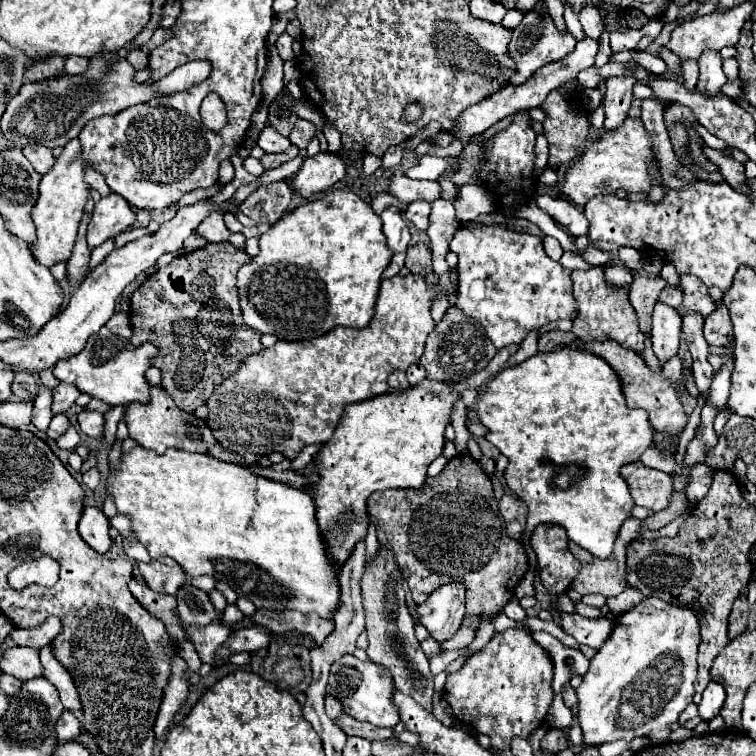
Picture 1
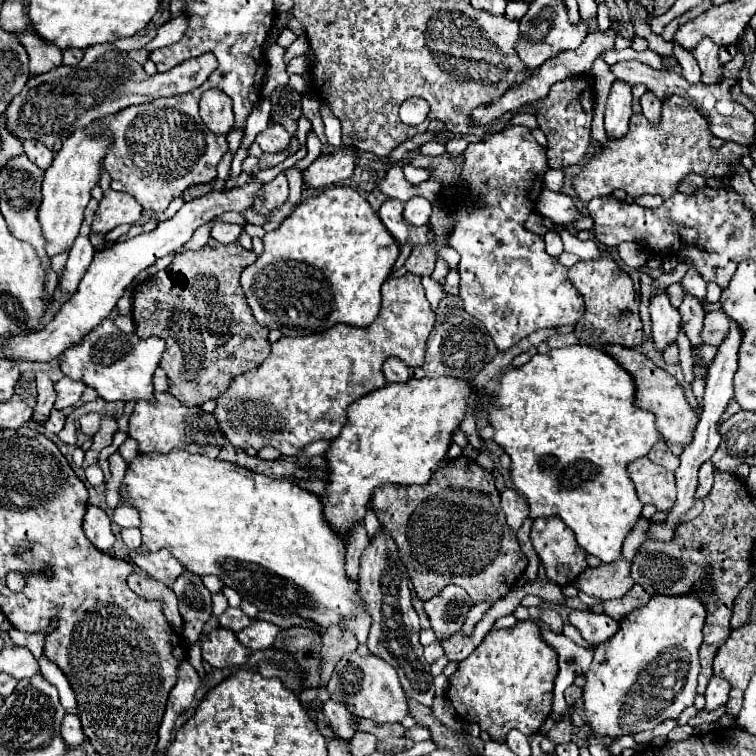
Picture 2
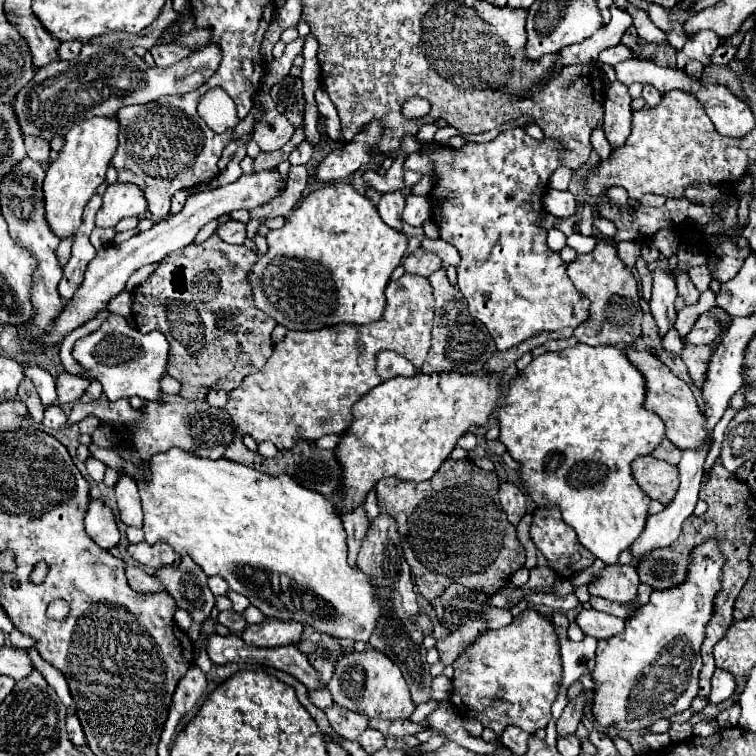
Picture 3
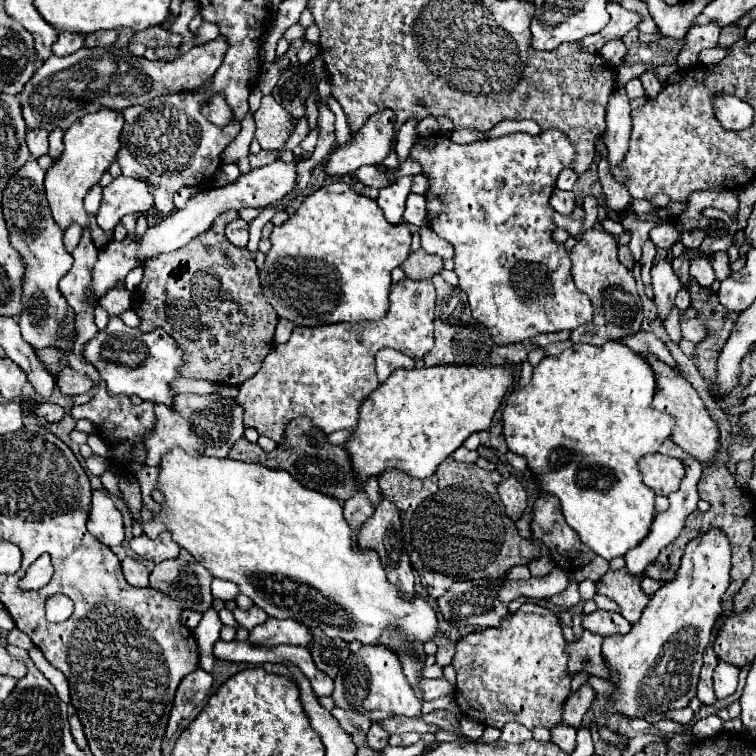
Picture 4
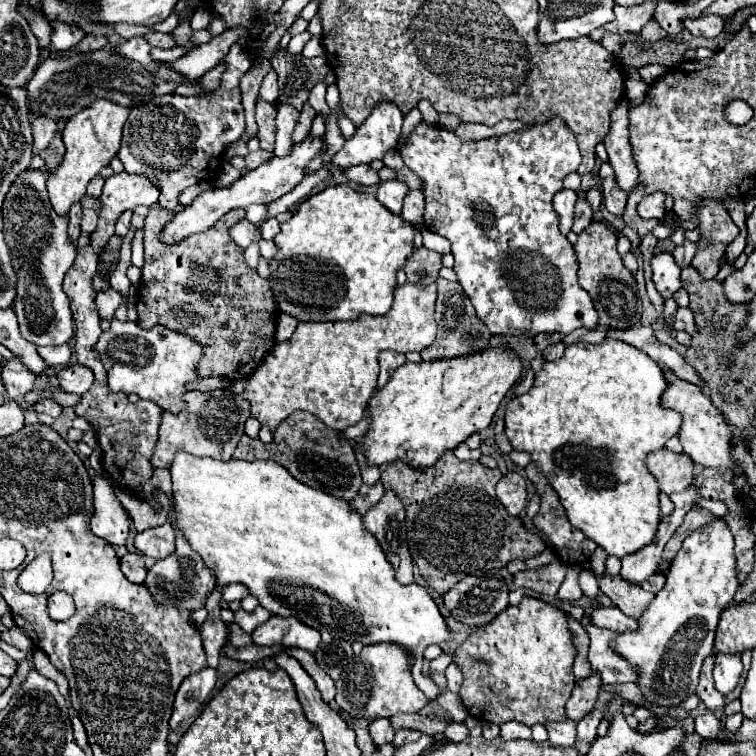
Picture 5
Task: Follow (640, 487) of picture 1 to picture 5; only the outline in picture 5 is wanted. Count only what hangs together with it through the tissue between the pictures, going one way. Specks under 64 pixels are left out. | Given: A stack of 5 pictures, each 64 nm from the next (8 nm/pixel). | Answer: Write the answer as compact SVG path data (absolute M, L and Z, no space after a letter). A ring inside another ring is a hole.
M656 450L646 458L648 470L660 482L660 490L674 494L696 484L696 464L686 454L676 454L672 450Z

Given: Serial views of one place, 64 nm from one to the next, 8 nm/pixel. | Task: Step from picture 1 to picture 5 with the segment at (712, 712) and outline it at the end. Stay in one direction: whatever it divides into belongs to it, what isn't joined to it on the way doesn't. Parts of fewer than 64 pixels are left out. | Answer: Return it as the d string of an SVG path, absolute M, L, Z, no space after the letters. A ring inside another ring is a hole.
M716 654L714 682L722 694L728 694L734 690L740 674L742 674L742 656L740 654Z

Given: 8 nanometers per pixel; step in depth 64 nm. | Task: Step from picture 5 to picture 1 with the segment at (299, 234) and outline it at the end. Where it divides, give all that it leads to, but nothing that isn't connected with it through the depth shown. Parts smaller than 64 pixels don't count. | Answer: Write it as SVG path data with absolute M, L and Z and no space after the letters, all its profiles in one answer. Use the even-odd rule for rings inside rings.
M330 190L314 202L308 200L292 212L286 212L270 232L260 236L260 254L238 272L244 322L264 334L276 334L282 340L310 340L336 326L364 328L372 320L382 272L388 268L392 256L392 250L384 242L382 220L370 204L352 190Z

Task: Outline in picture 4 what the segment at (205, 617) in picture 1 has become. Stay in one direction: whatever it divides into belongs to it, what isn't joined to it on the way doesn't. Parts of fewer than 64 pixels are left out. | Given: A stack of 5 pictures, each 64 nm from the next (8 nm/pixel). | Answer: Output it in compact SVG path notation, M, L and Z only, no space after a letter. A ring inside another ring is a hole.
M180 550L176 560L164 560L150 572L150 588L168 594L182 608L198 612L206 612L214 600L210 592L212 580L214 576L188 550Z

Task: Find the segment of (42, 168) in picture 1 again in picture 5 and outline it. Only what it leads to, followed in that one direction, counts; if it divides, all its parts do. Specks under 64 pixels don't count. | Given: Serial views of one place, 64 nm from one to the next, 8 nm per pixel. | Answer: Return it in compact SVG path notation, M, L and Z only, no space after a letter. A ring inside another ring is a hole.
M38 116L32 122L32 132L34 132L34 154L38 154L40 150L44 150L56 138L58 124L52 122L52 118Z

